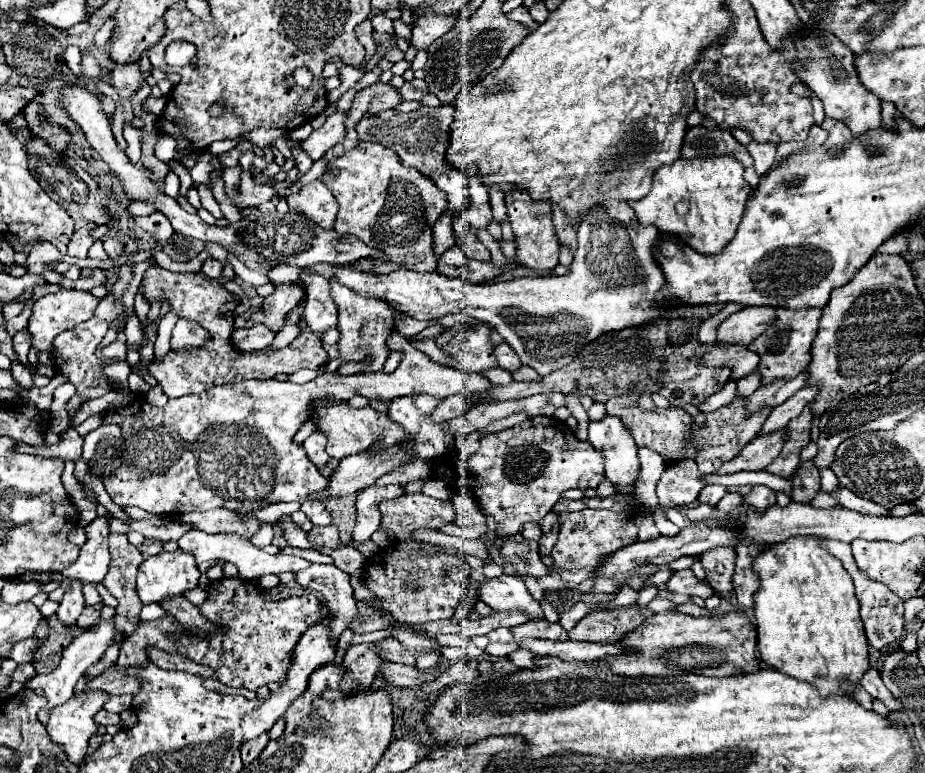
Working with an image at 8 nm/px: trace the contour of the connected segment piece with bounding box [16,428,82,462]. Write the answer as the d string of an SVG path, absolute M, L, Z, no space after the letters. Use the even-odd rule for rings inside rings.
M66 430L62 436L60 436L60 442L58 444L42 444L40 448L32 448L32 446L26 446L20 442L20 446L16 446L18 450L24 450L24 452L32 452L32 454L38 454L38 456L56 456L56 458L62 458L62 460L78 460L82 456L82 438L76 430Z

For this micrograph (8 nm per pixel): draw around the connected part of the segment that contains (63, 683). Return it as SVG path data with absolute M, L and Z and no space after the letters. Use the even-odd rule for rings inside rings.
M110 618L110 620L102 620L102 622L96 624L92 630L88 630L88 632L84 632L84 634L80 634L78 638L72 640L72 644L70 644L70 646L64 650L64 654L62 654L60 666L58 666L52 674L38 674L36 678L30 680L30 686L44 690L44 694L46 694L46 698L48 698L48 704L46 704L44 708L46 708L48 712L50 712L52 708L56 708L56 706L68 702L68 698L72 698L72 694L74 694L74 684L80 680L80 676L84 674L84 670L86 670L88 666L96 664L96 662L102 658L102 654L106 652L106 648L112 644L114 634L116 634L116 628L112 626L112 618Z

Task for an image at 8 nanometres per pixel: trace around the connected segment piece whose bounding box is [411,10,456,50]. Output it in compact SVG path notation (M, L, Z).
M426 10L422 16L418 16L416 23L412 28L411 44L417 50L428 48L436 38L446 34L456 20L448 16L432 16L430 10Z

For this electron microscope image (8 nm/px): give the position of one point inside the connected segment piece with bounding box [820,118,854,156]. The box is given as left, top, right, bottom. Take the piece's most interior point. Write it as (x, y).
(838, 137)

